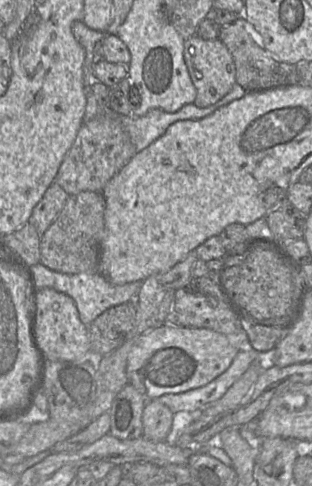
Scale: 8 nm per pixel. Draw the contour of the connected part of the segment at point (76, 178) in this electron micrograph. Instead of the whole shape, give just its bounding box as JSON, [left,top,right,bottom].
[55,115,137,195]

